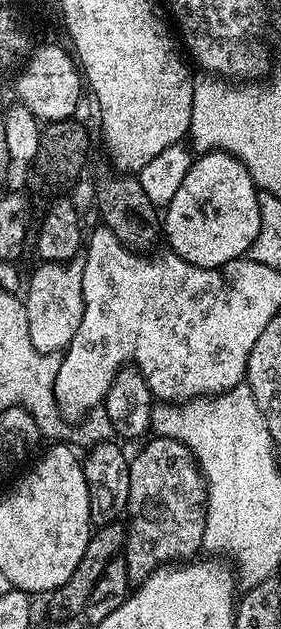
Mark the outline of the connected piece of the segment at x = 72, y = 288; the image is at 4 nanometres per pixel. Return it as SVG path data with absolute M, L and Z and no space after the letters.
M83 258L69 259L66 263L41 262L40 268L28 279L28 295L23 296L28 332L34 349L43 355L63 352L70 345L74 333L78 333L78 321L82 321L84 298L82 297Z

